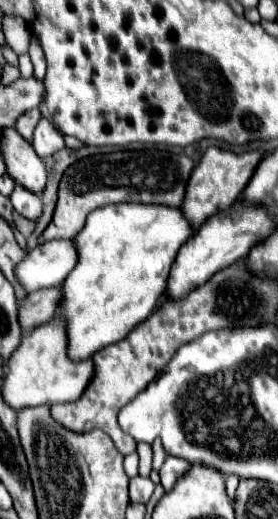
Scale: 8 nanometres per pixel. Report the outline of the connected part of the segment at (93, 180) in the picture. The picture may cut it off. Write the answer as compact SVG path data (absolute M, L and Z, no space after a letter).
M143 149L143 151L119 151L107 155L93 155L75 161L63 173L57 191L57 205L49 227L37 239L39 245L51 239L73 239L85 225L91 211L109 203L141 203L141 205L165 205L179 207L185 193L185 183L195 163L185 155L167 151Z

